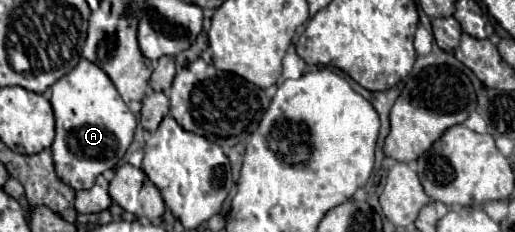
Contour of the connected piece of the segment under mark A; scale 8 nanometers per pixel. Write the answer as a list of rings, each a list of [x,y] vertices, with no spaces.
[[[86,59],[52,85],[50,103],[56,115],[56,139],[52,143],[56,175],[76,191],[90,189],[102,171],[114,169],[124,157],[132,143],[136,117],[118,95],[110,77]]]

